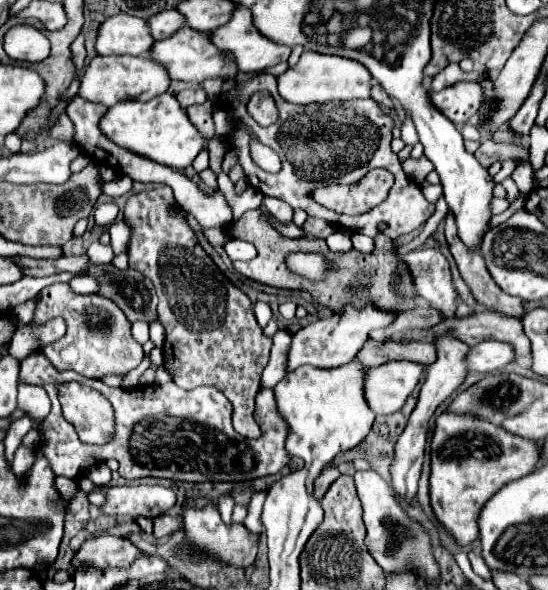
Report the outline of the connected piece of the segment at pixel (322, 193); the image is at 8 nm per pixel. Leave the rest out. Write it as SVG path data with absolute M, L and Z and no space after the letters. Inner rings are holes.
M370 169L358 183L352 185L324 185L312 191L326 209L344 215L360 215L382 203L390 191L394 177L386 169Z

